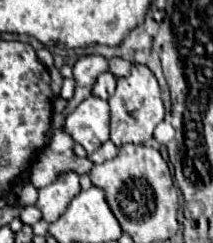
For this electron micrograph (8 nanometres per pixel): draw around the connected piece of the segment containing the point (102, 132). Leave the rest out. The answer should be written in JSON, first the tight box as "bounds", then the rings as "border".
{"bounds":[63,94,109,154],"border":[[[91,94],[65,118],[63,128],[77,144],[87,150],[87,154],[93,154],[109,138],[107,102]]]}

